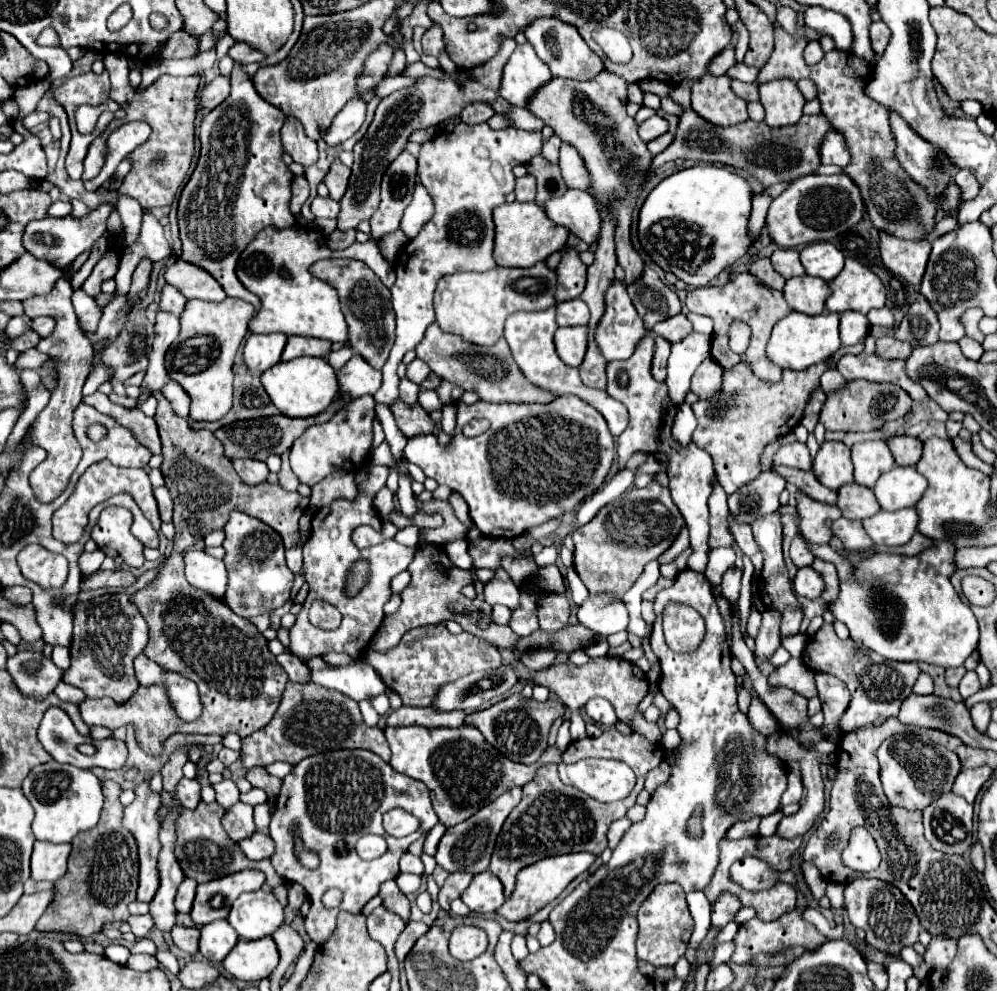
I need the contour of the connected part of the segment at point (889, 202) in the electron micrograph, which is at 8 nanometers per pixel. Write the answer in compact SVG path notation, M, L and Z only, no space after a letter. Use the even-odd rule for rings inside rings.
M776 21L774 23L774 51L768 63L760 69L756 83L762 85L774 79L814 81L818 89L818 99L822 103L822 113L832 123L834 131L840 131L846 137L852 163L844 169L844 173L850 175L852 181L858 185L874 227L890 231L902 239L930 237L930 229L934 227L934 217L938 213L938 207L920 189L918 183L914 183L904 171L900 171L900 165L892 159L894 141L892 141L892 133L888 127L888 113L880 103L864 95L864 87L868 85L868 79L872 77L872 67L864 63L862 59L858 59L854 53L844 53L844 51L830 51L824 55L820 63L806 65L802 59L804 41L808 39L796 33L788 33ZM872 177L874 177L874 191L862 191L868 187Z

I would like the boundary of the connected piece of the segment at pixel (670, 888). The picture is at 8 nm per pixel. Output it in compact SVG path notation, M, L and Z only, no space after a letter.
M656 885L652 895L644 899L638 911L638 941L636 941L638 959L648 961L654 967L674 965L686 953L692 929L694 921L690 917L684 891L678 885Z

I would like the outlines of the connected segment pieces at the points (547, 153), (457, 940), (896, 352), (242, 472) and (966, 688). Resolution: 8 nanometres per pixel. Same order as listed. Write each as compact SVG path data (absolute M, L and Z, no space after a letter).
M558 135L550 137L550 141L546 141L544 147L542 147L544 159L548 159L550 163L556 163L556 161L558 161L558 149L560 149L560 145L562 145L562 141L560 141Z
M458 925L450 937L450 955L460 961L470 961L480 953L484 953L486 945L488 941L482 929Z
M880 337L876 341L876 353L884 359L908 359L908 355L912 355L912 345L894 337Z
M234 459L234 469L236 473L248 483L248 485L256 485L266 481L268 475L268 467L262 461L254 461L254 459Z
M968 671L964 677L962 677L962 681L960 681L960 695L964 697L964 699L968 699L970 695L974 695L976 691L980 691L980 681L978 681L978 675L974 673L974 671Z

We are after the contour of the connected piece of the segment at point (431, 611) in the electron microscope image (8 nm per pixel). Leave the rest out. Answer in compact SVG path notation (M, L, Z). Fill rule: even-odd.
M436 545L422 547L416 553L414 561L408 565L408 571L412 573L412 579L410 579L408 587L400 593L402 605L394 615L388 615L382 621L378 633L370 641L372 651L390 651L392 647L396 647L396 643L400 643L400 639L408 631L412 631L416 627L424 627L424 625L436 625L436 623L442 623L442 621L448 621L448 619L460 623L466 633L472 633L472 635L488 641L490 645L498 647L500 651L510 651L510 653L516 651L516 643L522 637L518 637L508 625L498 625L498 623L492 621L488 625L488 629L484 629L484 631L480 631L480 627L476 627L476 619L480 619L480 611L474 611L472 601L460 593L460 589L473 583L473 573L456 569L456 565L450 563L444 549L438 549Z

